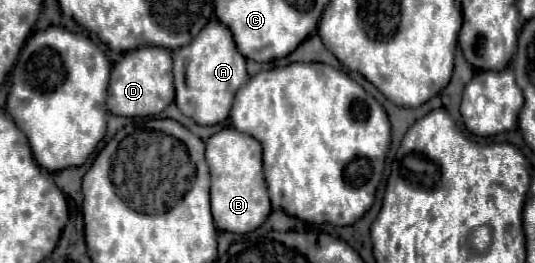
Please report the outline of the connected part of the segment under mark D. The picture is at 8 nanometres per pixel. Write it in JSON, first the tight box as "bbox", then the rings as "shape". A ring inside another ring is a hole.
{"bbox":[106,47,174,117],"shape":[[[140,47],[122,55],[114,65],[106,107],[122,117],[148,117],[162,113],[174,101],[172,57],[164,47]]]}

